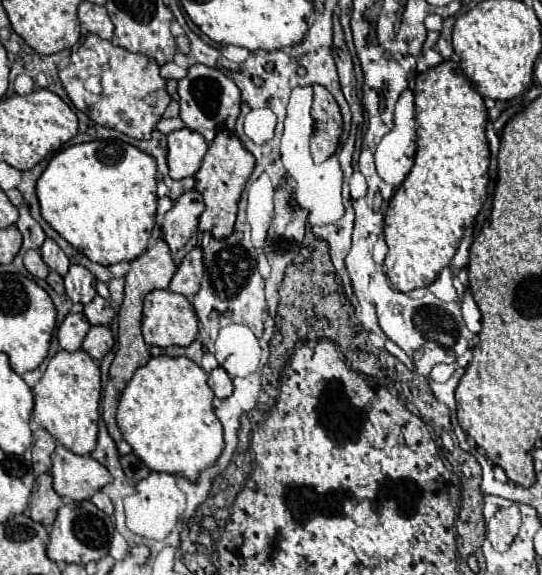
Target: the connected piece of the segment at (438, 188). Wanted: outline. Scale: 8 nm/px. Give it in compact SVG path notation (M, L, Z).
M444 60L416 78L418 152L410 174L402 182L404 190L396 190L386 208L384 224L388 244L384 272L400 292L430 286L438 278L486 200L490 150L484 130L488 110L484 98L462 74L456 62Z

